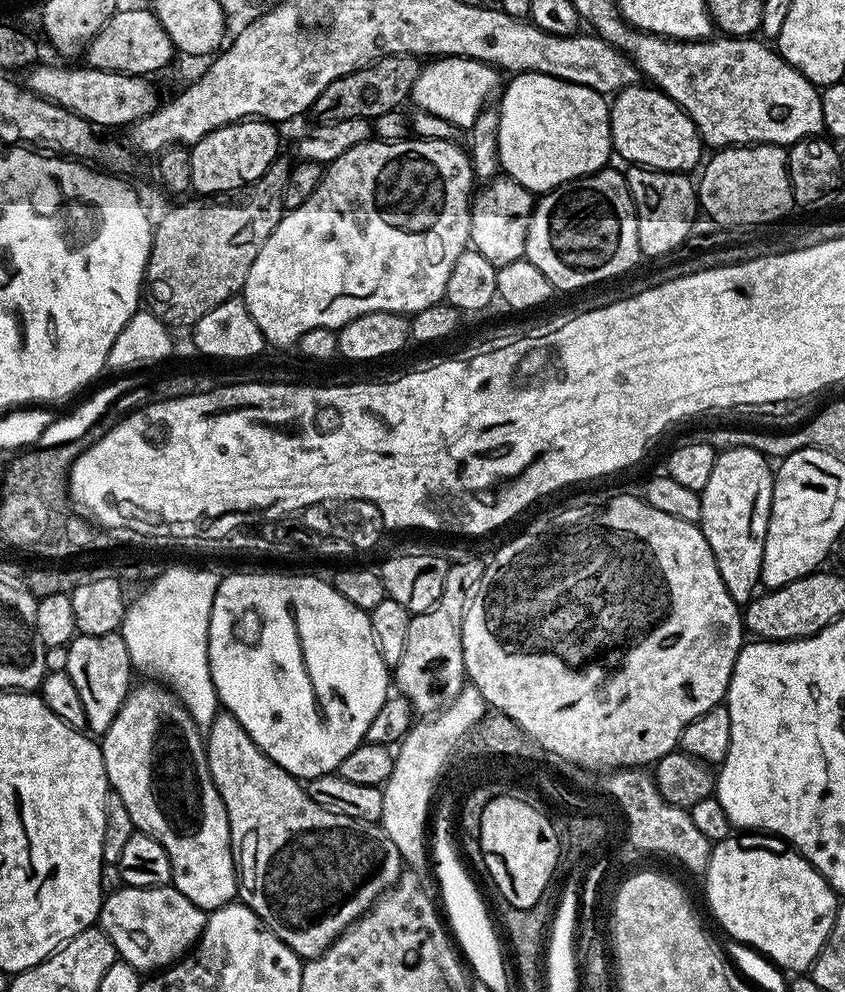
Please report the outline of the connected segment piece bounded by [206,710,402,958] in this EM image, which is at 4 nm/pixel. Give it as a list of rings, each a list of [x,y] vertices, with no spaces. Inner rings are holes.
[[[223,710],[217,711],[214,722],[206,729],[206,747],[208,749],[208,765],[210,766],[210,778],[214,778],[214,786],[218,786],[218,794],[226,806],[226,818],[230,822],[230,838],[232,839],[232,854],[236,857],[236,875],[238,877],[238,900],[239,903],[245,904],[294,954],[301,958],[311,958],[321,956],[322,953],[345,932],[354,921],[361,916],[371,912],[372,905],[400,879],[402,871],[402,861],[398,846],[390,842],[390,838],[384,833],[383,827],[379,823],[368,824],[365,820],[355,820],[346,818],[346,814],[330,814],[330,810],[322,810],[318,802],[314,802],[308,797],[307,787],[297,777],[291,776],[282,766],[278,766],[266,753],[258,750],[254,738],[242,730],[238,718],[234,718],[228,712]]]

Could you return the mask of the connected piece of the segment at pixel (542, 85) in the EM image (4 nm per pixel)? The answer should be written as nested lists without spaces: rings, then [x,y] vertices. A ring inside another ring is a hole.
[[[517,72],[499,93],[500,167],[533,194],[600,171],[613,159],[610,107],[605,93],[537,72]]]

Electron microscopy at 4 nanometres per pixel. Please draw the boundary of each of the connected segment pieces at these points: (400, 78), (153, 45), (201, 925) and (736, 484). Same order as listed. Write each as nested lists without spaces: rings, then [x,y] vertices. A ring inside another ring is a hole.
[[[383,56],[365,68],[359,68],[330,82],[330,86],[326,86],[326,90],[322,90],[322,94],[318,94],[312,104],[311,115],[316,115],[315,119],[319,123],[333,124],[346,118],[362,118],[371,122],[378,118],[378,114],[395,112],[403,100],[407,101],[411,97],[421,67],[421,61],[414,56]]]
[[[121,7],[104,23],[102,30],[87,46],[87,67],[148,78],[153,75],[151,72],[160,72],[171,62],[174,49],[170,36],[154,12],[144,8]]]
[[[121,886],[116,892],[105,895],[100,905],[99,928],[114,942],[117,957],[123,963],[129,964],[141,974],[152,974],[163,970],[179,961],[199,940],[208,925],[209,913],[205,909],[194,906],[186,894],[177,888],[129,888]]]
[[[725,448],[716,457],[714,470],[710,470],[710,479],[700,494],[700,533],[706,538],[710,550],[716,559],[718,574],[722,574],[722,582],[734,598],[738,606],[747,605],[757,595],[761,587],[760,571],[762,570],[762,554],[766,542],[766,530],[770,522],[772,509],[772,482],[774,468],[769,457],[763,456],[753,448]]]

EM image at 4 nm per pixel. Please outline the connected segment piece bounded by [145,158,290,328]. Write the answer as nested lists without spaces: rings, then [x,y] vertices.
[[[278,158],[252,184],[245,184],[235,192],[196,198],[200,200],[180,204],[160,220],[157,219],[153,227],[151,256],[148,259],[145,279],[148,310],[160,321],[169,326],[183,323],[186,328],[190,328],[198,322],[198,318],[202,318],[202,314],[210,314],[214,306],[222,306],[222,302],[243,293],[246,274],[250,274],[250,266],[254,266],[258,250],[262,250],[266,238],[274,234],[274,226],[278,226],[285,214],[284,195],[289,167],[289,161]]]

